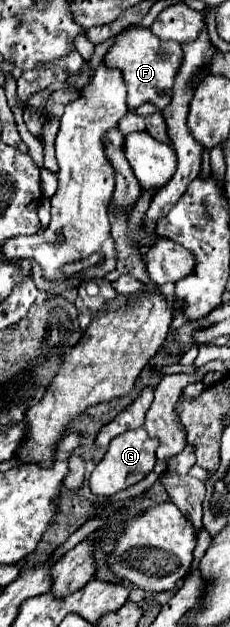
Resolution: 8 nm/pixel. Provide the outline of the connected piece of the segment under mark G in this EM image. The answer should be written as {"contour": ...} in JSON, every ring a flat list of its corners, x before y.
{"contour":[[143,428,137,430,129,430,125,434,119,434,107,448,105,458,95,466,91,478,89,478,89,486,91,492,95,496,113,496,119,490,125,490,133,484,137,484,139,480,143,480,155,466,157,458,155,458,155,450,157,450,157,440,149,438,147,432]]}

